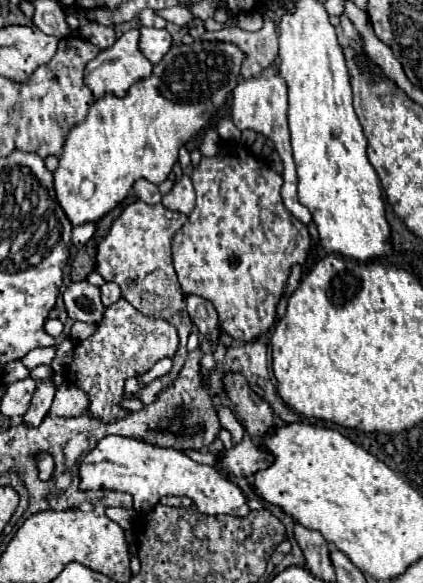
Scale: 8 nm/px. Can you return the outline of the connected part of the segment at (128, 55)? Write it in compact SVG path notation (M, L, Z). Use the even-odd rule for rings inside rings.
M129 29L125 31L113 47L103 49L93 61L89 61L85 65L85 85L93 91L95 99L101 99L105 93L113 93L117 97L125 95L127 89L137 81L137 79L145 79L151 75L153 65L149 63L149 59L145 59L145 55L141 55L139 47L137 47L137 39L139 39L139 29Z

